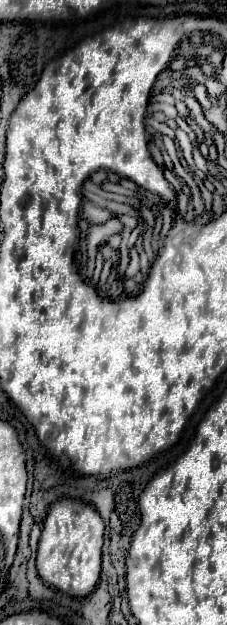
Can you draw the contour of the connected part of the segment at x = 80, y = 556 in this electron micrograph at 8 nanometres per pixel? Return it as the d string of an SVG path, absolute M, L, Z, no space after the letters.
M58 499L50 505L44 519L42 537L38 543L38 575L42 581L70 597L88 597L98 581L102 569L102 543L104 521L92 505L84 505L74 499Z

